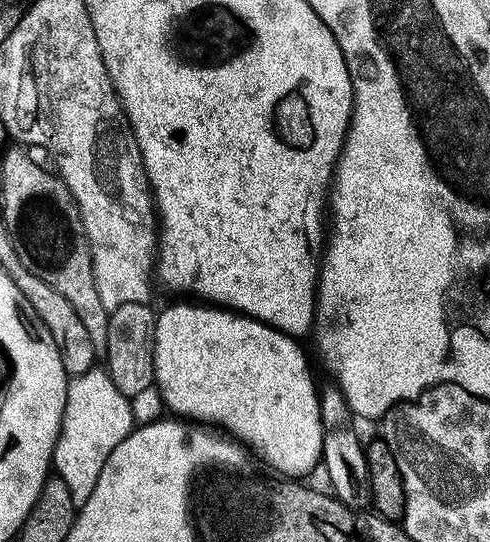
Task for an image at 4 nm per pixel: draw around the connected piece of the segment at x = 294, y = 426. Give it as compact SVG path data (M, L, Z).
M189 302L193 304L173 304L170 308L160 309L157 312L157 329L155 330L155 381L156 391L161 391L161 400L170 408L172 415L184 418L189 422L196 422L201 426L212 426L218 430L224 430L234 440L240 442L246 449L258 452L271 467L277 472L282 472L285 478L308 477L312 469L321 460L323 450L323 438L325 427L321 425L321 411L319 410L318 385L313 385L313 376L309 373L309 364L301 353L301 348L292 336L285 336L277 332L261 320L255 320L252 316L232 311L220 306L210 306L205 302Z

